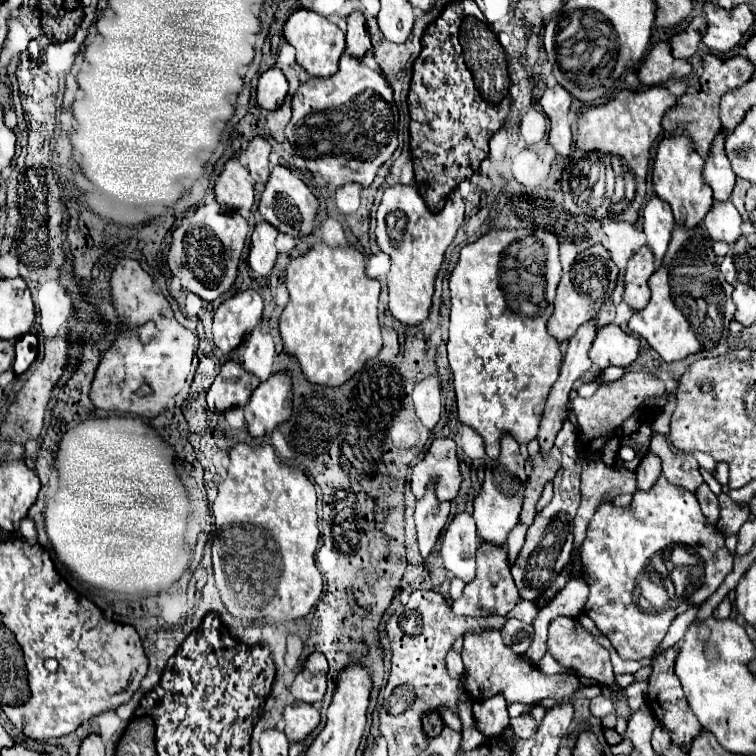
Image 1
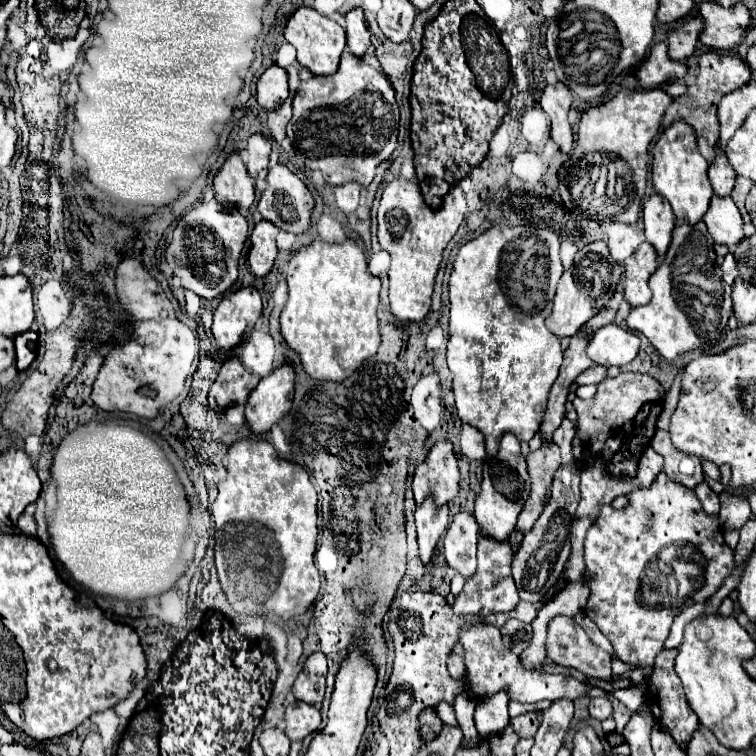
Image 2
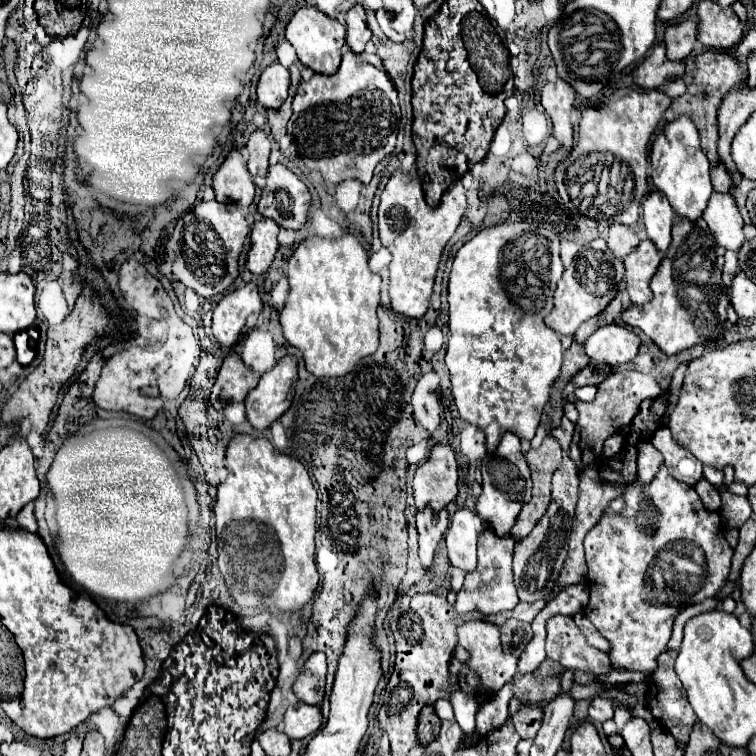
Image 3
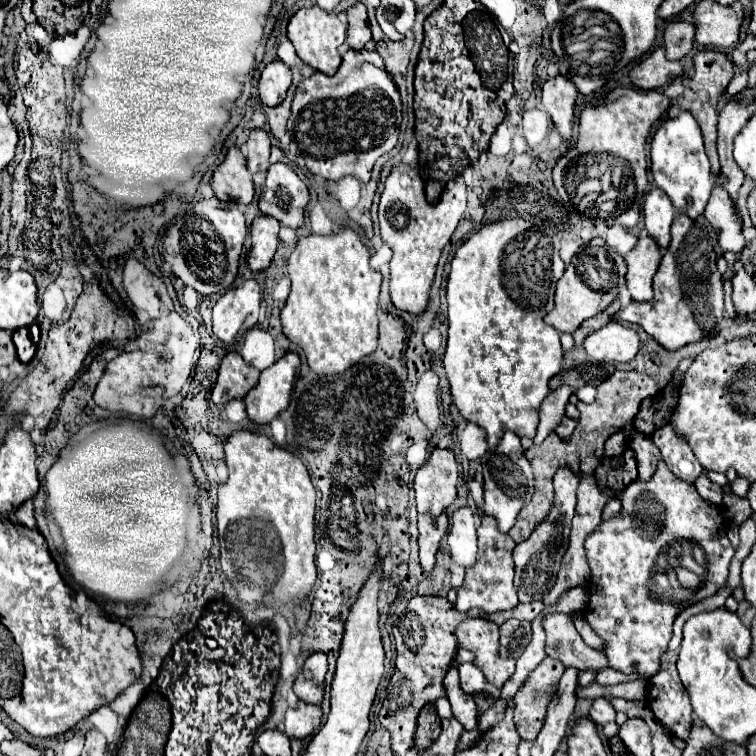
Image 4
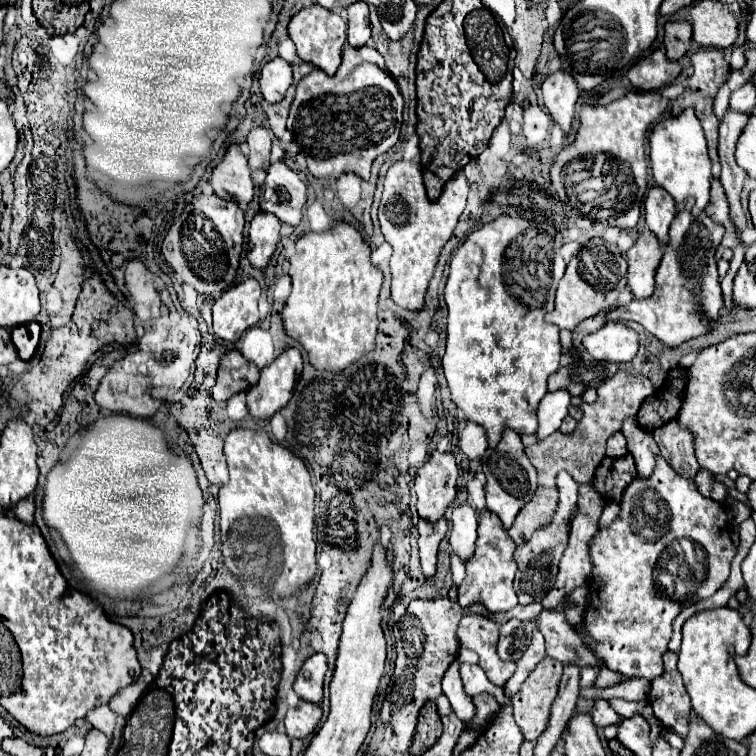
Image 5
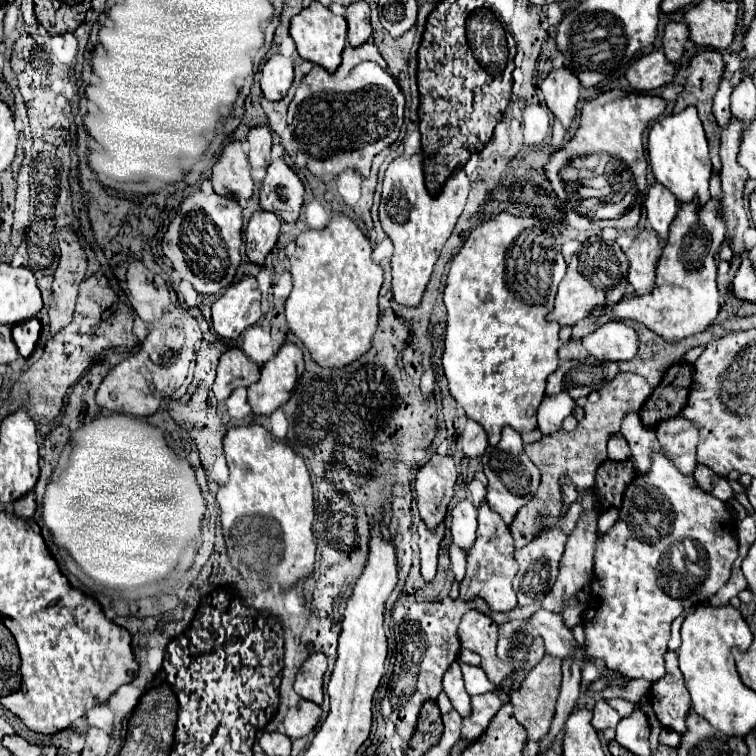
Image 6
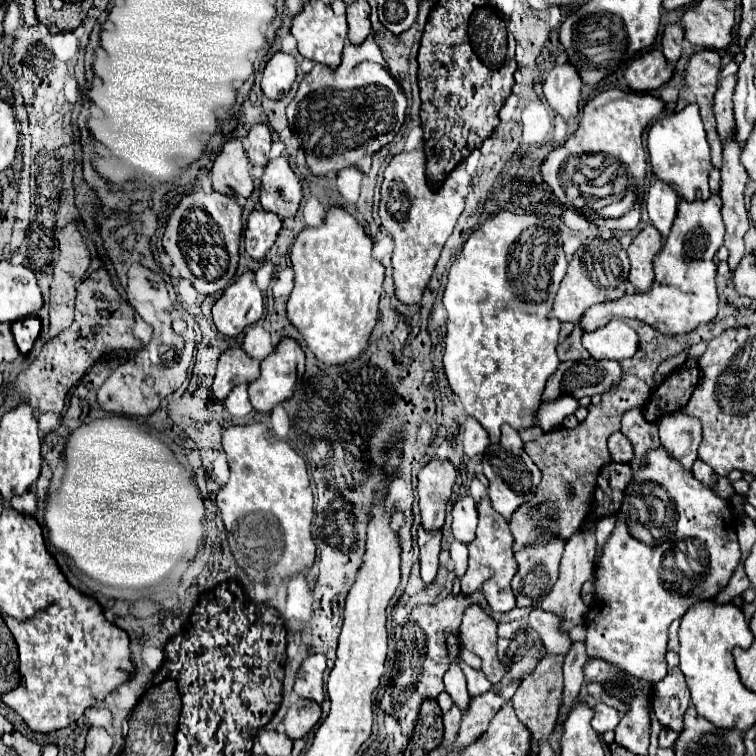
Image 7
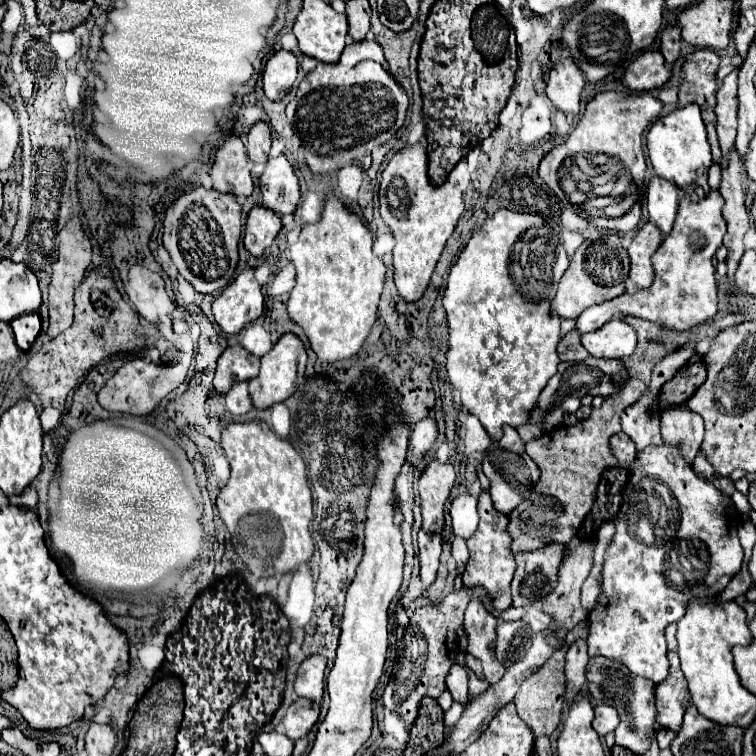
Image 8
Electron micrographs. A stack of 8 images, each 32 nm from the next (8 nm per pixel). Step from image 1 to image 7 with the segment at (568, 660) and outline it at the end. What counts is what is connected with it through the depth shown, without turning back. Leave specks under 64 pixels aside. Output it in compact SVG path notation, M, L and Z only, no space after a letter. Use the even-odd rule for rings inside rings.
M536 606L532 608L528 622L538 632L549 654L566 654L570 650L568 632L560 630L560 622L554 614L548 614L540 606Z

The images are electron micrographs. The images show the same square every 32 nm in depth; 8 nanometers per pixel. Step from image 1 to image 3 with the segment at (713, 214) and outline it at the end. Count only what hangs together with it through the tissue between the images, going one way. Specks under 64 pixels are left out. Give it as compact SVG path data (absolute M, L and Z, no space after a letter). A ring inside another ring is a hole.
M714 190L702 218L708 220L708 228L712 228L718 246L734 252L742 248L746 240L742 234L742 216L728 192Z

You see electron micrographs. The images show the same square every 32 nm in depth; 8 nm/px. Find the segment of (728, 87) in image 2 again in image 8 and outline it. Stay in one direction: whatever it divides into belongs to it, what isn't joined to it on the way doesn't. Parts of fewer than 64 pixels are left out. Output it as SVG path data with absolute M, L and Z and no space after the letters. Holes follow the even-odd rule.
M696 50L684 58L684 82L678 92L678 106L698 102L702 120L708 130L708 142L712 146L712 160L720 164L722 154L716 138L716 70L720 58L714 50Z

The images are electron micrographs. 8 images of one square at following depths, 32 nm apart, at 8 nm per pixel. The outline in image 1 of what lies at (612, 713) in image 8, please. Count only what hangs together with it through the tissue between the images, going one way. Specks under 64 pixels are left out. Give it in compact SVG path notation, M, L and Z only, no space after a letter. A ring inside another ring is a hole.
M596 696L596 698L592 698L592 702L590 702L590 712L592 712L592 716L596 716L596 718L602 720L604 716L608 716L608 714L614 712L614 704L612 704L612 700L606 698L606 696Z

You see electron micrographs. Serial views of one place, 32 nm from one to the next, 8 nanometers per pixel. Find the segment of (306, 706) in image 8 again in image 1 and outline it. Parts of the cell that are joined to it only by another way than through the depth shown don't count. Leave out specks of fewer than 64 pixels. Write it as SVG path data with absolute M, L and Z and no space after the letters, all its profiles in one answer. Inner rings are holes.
M294 702L284 708L284 734L290 742L302 742L320 724L320 712L312 704Z

